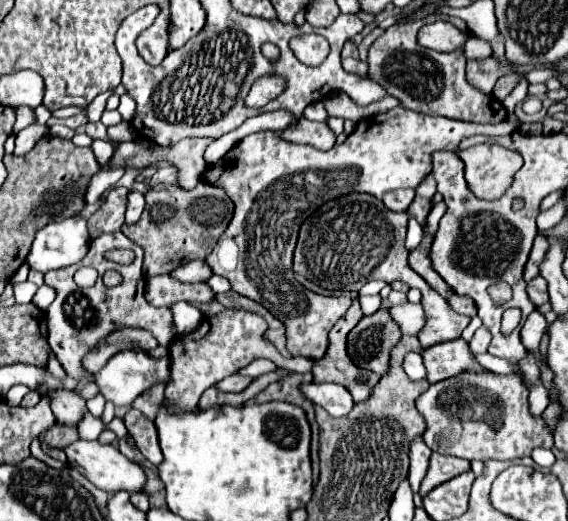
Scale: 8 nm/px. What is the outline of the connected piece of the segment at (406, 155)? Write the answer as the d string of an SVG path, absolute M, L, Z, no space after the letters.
M395 107L393 111L371 115L361 119L355 131L343 141L331 147L329 151L319 151L311 145L297 145L281 139L275 131L259 131L243 137L237 145L229 149L229 153L219 159L213 167L207 169L205 181L217 187L223 187L231 201L235 203L235 215L227 227L227 231L219 237L215 249L207 257L207 265L215 275L227 277L231 281L233 291L245 295L257 303L261 303L269 313L279 313L279 321L287 329L287 349L293 357L321 359L329 347L329 331L333 325L345 315L351 305L349 297L323 297L309 289L305 289L291 271L293 249L297 243L297 233L301 223L317 211L323 203L337 199L347 193L369 193L381 199L385 193L397 189L417 189L421 179L433 169L433 153L435 151L453 151L457 149L465 137L471 135L487 135L487 137L503 137L515 131L515 125L509 121L501 121L497 125L483 123L465 123L453 121L447 117L423 115L417 111L409 111L405 107Z

